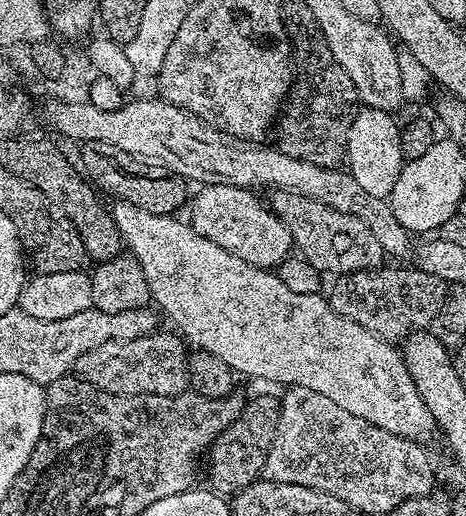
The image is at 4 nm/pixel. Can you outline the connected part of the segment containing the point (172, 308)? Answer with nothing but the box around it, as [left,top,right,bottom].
[113,201,437,441]

